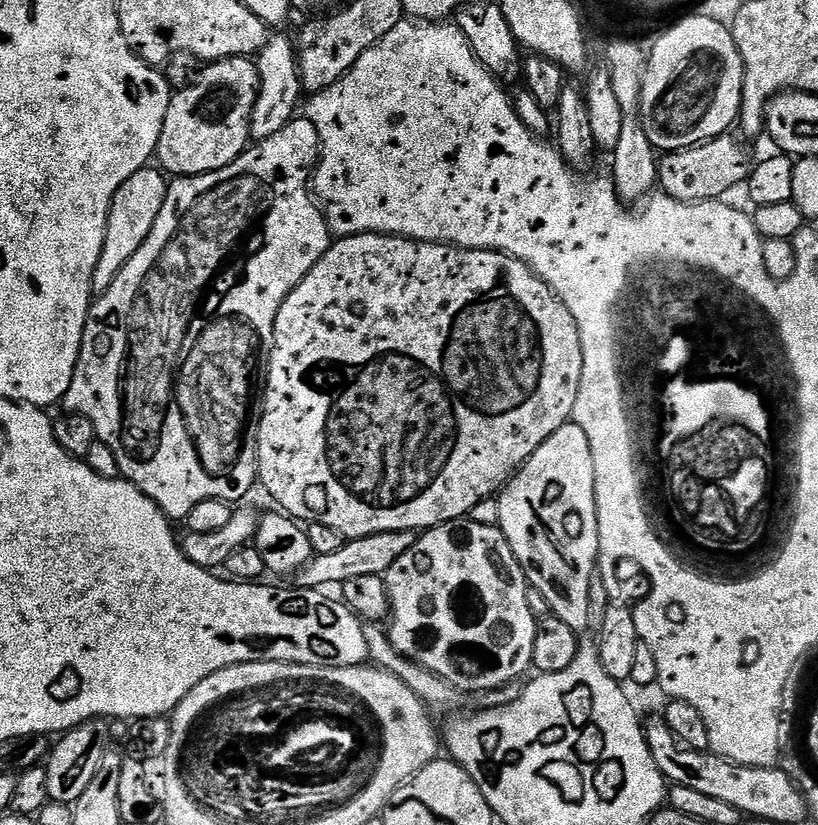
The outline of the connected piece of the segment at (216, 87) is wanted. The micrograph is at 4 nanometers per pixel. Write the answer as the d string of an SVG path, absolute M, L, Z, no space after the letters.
M235 56L217 60L201 68L204 69L197 74L193 84L185 83L173 95L166 110L166 118L162 122L162 134L158 138L155 159L159 167L172 178L201 176L214 170L222 170L239 158L250 147L252 140L250 118L254 114L256 95L260 92L260 75L256 69L255 59Z

